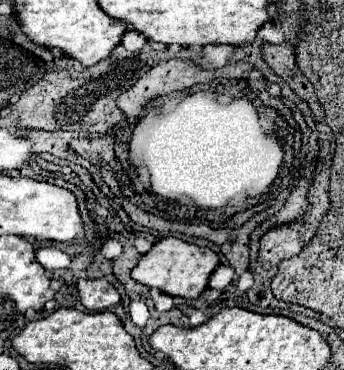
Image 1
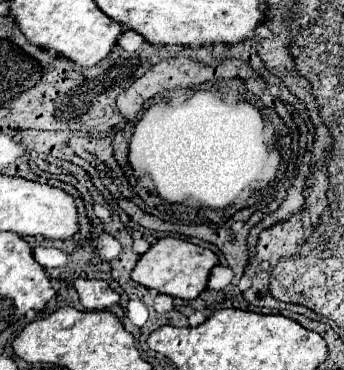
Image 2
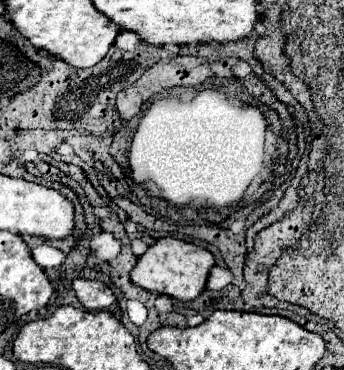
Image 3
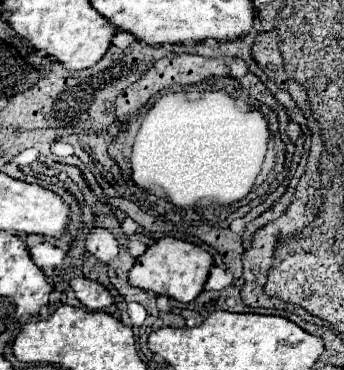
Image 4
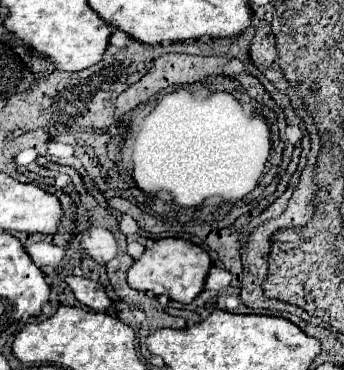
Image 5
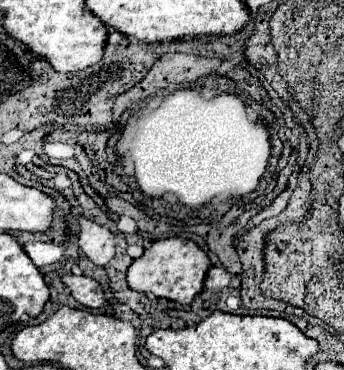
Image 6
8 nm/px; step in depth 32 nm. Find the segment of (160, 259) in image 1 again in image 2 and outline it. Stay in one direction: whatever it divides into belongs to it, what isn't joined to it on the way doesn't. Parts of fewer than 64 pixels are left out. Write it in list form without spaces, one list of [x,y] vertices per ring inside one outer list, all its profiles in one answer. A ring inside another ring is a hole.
[[[166,236],[166,238],[160,238],[146,254],[140,256],[138,264],[132,270],[132,280],[136,284],[154,288],[154,290],[174,296],[174,298],[194,300],[206,288],[210,270],[216,264],[218,264],[218,256],[210,248],[202,248],[202,246],[190,244],[186,240]]]

